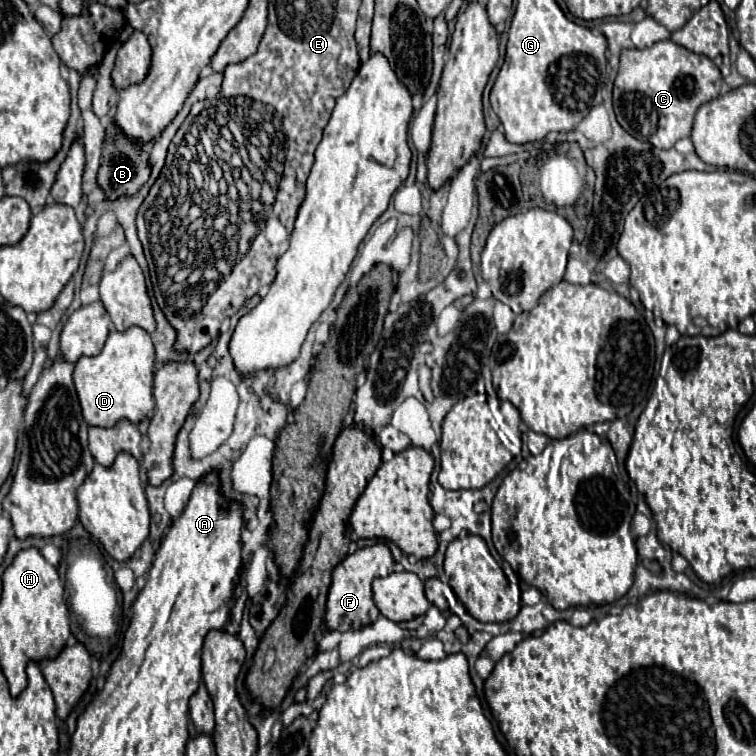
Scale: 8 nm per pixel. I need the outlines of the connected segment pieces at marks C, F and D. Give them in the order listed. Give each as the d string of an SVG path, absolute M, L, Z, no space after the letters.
M658 41L648 49L624 49L620 55L620 69L614 81L614 113L618 123L632 137L648 141L658 149L670 149L678 139L690 137L694 115L702 103L708 103L720 95L722 75L720 69L704 55L696 55L674 41Z
M378 543L372 547L358 549L356 553L348 555L332 573L332 587L328 591L328 603L326 603L326 627L336 631L346 631L350 627L364 627L372 623L380 613L372 601L372 589L370 583L376 577L386 577L394 571L394 559L388 549L388 545Z
M130 327L124 333L112 329L102 353L96 357L80 357L74 369L74 385L84 421L90 427L112 427L112 423L118 423L120 419L138 425L154 409L152 379L154 345L150 335L140 327Z

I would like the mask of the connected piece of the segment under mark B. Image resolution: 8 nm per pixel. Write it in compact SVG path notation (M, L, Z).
M116 123L106 125L104 135L104 153L102 153L102 165L98 169L98 187L106 193L108 201L116 201L120 197L134 197L140 187L150 179L150 157L146 155L148 143L136 143L136 139L128 139Z

